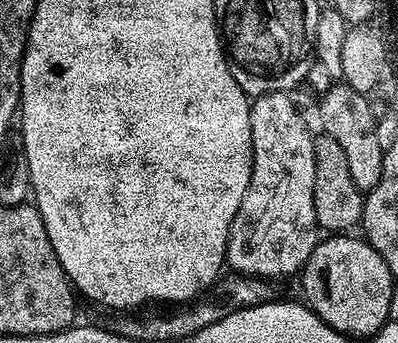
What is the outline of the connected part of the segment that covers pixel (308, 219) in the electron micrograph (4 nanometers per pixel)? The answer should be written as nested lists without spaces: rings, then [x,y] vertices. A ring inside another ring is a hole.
[[[271,91],[265,95],[255,96],[251,100],[252,112],[250,113],[250,129],[252,130],[252,176],[250,177],[250,185],[246,189],[246,197],[242,197],[242,205],[238,205],[238,213],[234,217],[234,221],[230,225],[230,233],[228,234],[228,254],[226,263],[228,263],[233,272],[238,275],[248,275],[253,279],[263,281],[273,281],[272,279],[284,279],[287,275],[292,277],[299,276],[304,270],[304,262],[310,257],[310,253],[314,253],[318,242],[318,224],[316,214],[314,213],[314,138],[313,132],[308,132],[308,127],[304,124],[304,119],[300,116],[300,111],[296,108],[296,103],[292,100],[291,94],[283,91]]]

